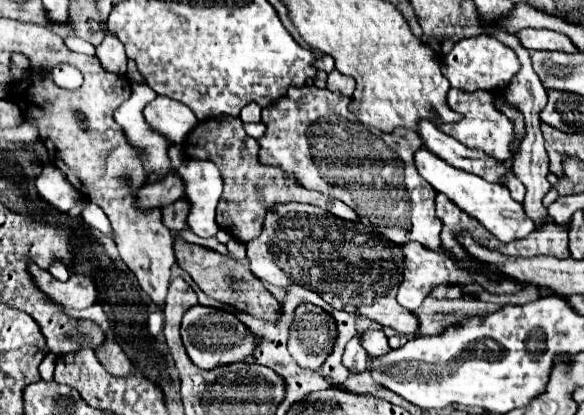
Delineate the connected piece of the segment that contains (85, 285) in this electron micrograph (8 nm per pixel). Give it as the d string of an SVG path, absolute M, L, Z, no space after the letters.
M29 265L29 273L45 289L45 295L63 309L87 309L97 303L97 287L89 275L71 275L67 283L61 283L49 271L37 269L37 265Z

